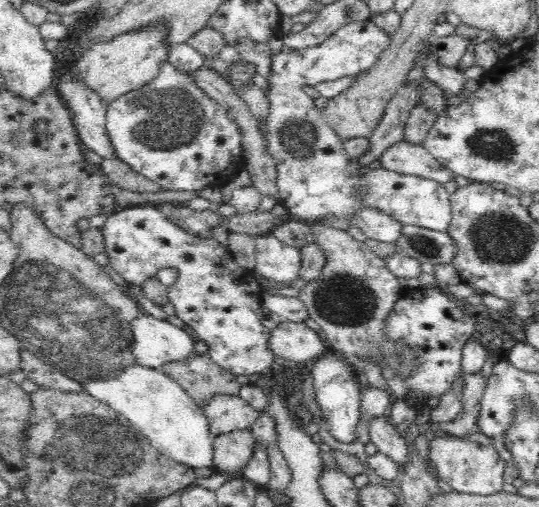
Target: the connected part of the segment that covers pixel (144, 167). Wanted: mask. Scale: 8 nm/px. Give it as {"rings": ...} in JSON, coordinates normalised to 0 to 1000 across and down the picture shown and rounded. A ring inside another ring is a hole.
{"rings":[[[304,120],[293,148],[267,172],[223,187],[200,211],[200,266],[215,310],[241,325],[260,345],[275,349],[304,377],[353,377],[371,381],[404,353],[427,353],[438,345],[438,329],[449,329],[449,262],[438,239],[416,219],[378,176],[371,176],[349,140],[327,136],[315,120]]]}

